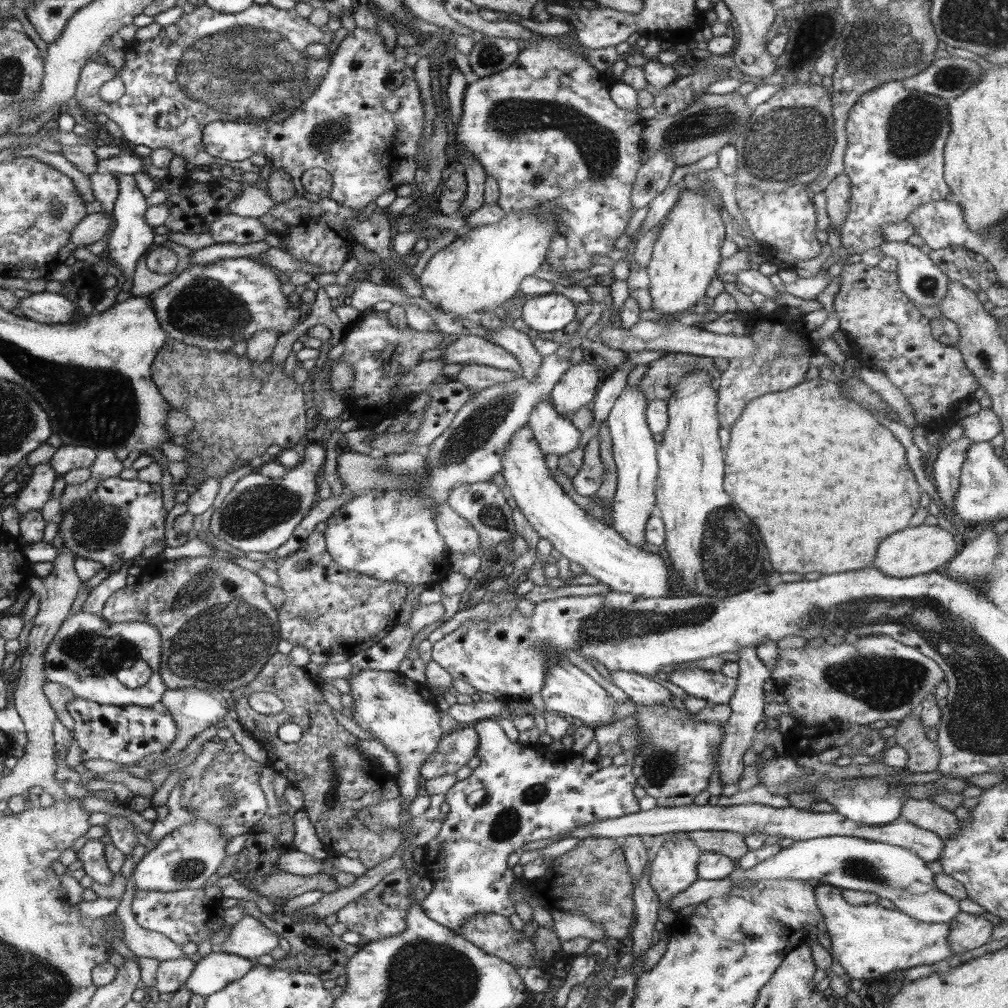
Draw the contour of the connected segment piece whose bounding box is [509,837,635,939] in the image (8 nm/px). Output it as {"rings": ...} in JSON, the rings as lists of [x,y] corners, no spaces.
{"rings":[[[600,837],[598,839],[586,838],[579,841],[577,847],[563,854],[561,857],[551,859],[551,865],[547,871],[538,878],[527,879],[528,885],[520,889],[512,889],[509,892],[512,902],[524,902],[531,906],[536,899],[546,910],[566,910],[574,914],[588,916],[592,922],[602,925],[607,938],[622,939],[631,933],[635,922],[635,906],[633,903],[633,880],[630,876],[628,863],[625,861],[623,849],[616,839]]]}

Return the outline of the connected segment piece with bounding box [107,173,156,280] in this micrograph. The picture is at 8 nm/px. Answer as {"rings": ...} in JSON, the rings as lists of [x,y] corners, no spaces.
{"rings":[[[122,173],[114,175],[119,184],[118,196],[114,208],[111,210],[116,224],[114,224],[114,230],[110,234],[107,249],[109,250],[109,256],[118,265],[116,268],[120,268],[127,280],[131,273],[135,271],[136,262],[156,246],[154,242],[156,234],[152,226],[149,226],[146,222],[145,212],[149,206],[146,203],[146,196],[140,192],[139,186],[136,184],[135,176]]]}

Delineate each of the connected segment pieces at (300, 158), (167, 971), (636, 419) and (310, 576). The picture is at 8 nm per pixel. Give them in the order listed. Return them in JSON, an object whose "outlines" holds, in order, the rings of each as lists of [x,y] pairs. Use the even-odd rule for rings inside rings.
{"outlines":[[[[356,27],[352,34],[347,35],[338,44],[331,57],[331,68],[328,69],[315,94],[300,105],[300,108],[288,118],[288,122],[214,121],[203,130],[203,145],[208,154],[219,158],[227,167],[241,164],[254,154],[264,154],[273,166],[272,171],[286,170],[292,177],[298,196],[314,202],[319,201],[321,197],[306,191],[300,179],[309,168],[324,168],[333,178],[329,198],[346,208],[363,209],[384,192],[396,190],[401,184],[414,185],[417,169],[415,155],[419,152],[419,140],[424,132],[424,115],[422,94],[416,82],[415,69],[408,66],[404,59],[396,60],[393,53],[386,49],[381,34],[364,32],[362,28]],[[396,72],[403,72],[404,83],[400,88],[392,90],[390,82]],[[389,96],[400,98],[396,112],[389,112],[384,108],[384,102]]],[[[187,957],[160,961],[156,978],[156,989],[162,997],[176,993],[188,981],[194,971],[195,963]]],[[[639,386],[632,389],[625,387],[620,397],[616,399],[608,418],[605,419],[614,443],[614,462],[618,474],[618,488],[612,502],[612,528],[617,530],[632,546],[638,548],[646,544],[645,528],[648,519],[654,512],[655,494],[658,479],[658,444],[654,441],[653,433],[647,424],[645,410],[647,400]]],[[[315,530],[310,533],[310,536],[306,539],[306,544],[302,549],[298,550],[294,554],[286,557],[286,560],[282,562],[282,566],[278,566],[278,586],[286,593],[286,602],[278,608],[278,626],[281,632],[281,638],[291,642],[293,646],[305,646],[311,650],[311,654],[314,652],[324,652],[324,654],[343,653],[349,657],[359,653],[361,650],[370,648],[373,644],[379,643],[398,623],[398,612],[400,606],[406,599],[407,587],[398,582],[380,581],[373,578],[371,575],[364,575],[355,572],[354,570],[347,570],[332,559],[331,553],[326,549],[326,535],[323,532]]]]}

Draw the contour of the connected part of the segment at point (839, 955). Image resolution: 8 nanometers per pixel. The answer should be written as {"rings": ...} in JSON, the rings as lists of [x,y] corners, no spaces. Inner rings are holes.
{"rings":[[[819,884],[815,897],[824,917],[823,928],[832,941],[832,957],[840,962],[850,979],[876,980],[895,976],[912,967],[943,964],[953,955],[948,945],[948,923],[918,922],[900,910],[888,910],[878,903],[854,906],[844,900],[842,891],[837,886]]]}

